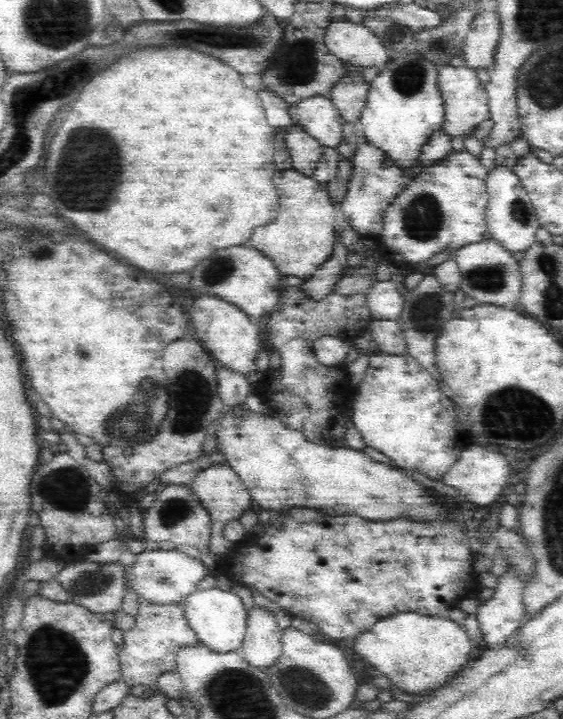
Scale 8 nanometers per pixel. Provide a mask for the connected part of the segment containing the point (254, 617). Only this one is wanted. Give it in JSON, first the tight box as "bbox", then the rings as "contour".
{"bbox":[240,608,282,671],"contour":[[[255,608],[249,611],[247,631],[240,653],[250,666],[266,671],[275,667],[282,654],[281,634],[273,613]]]}

